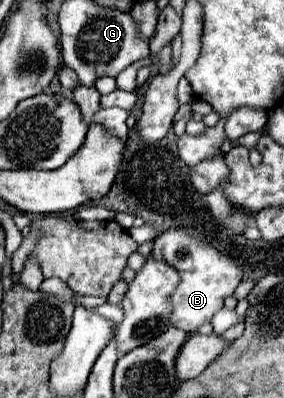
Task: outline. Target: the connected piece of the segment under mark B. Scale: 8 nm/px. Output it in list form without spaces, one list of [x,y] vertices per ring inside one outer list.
[[[170,228],[154,240],[152,258],[160,260],[178,270],[182,282],[172,294],[172,326],[188,334],[196,332],[202,324],[210,322],[212,316],[222,308],[222,300],[234,294],[236,286],[242,280],[242,268],[232,262],[228,254],[208,244],[196,234],[188,234],[184,228]]]

